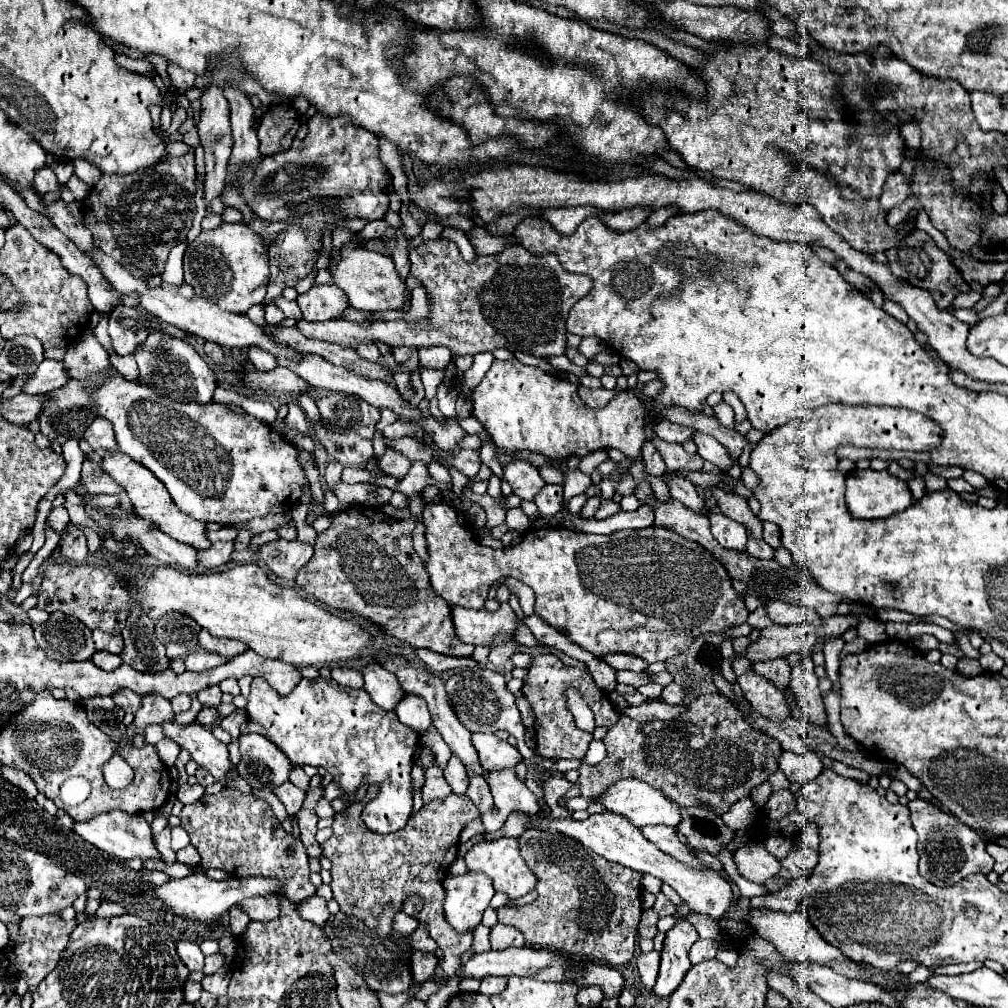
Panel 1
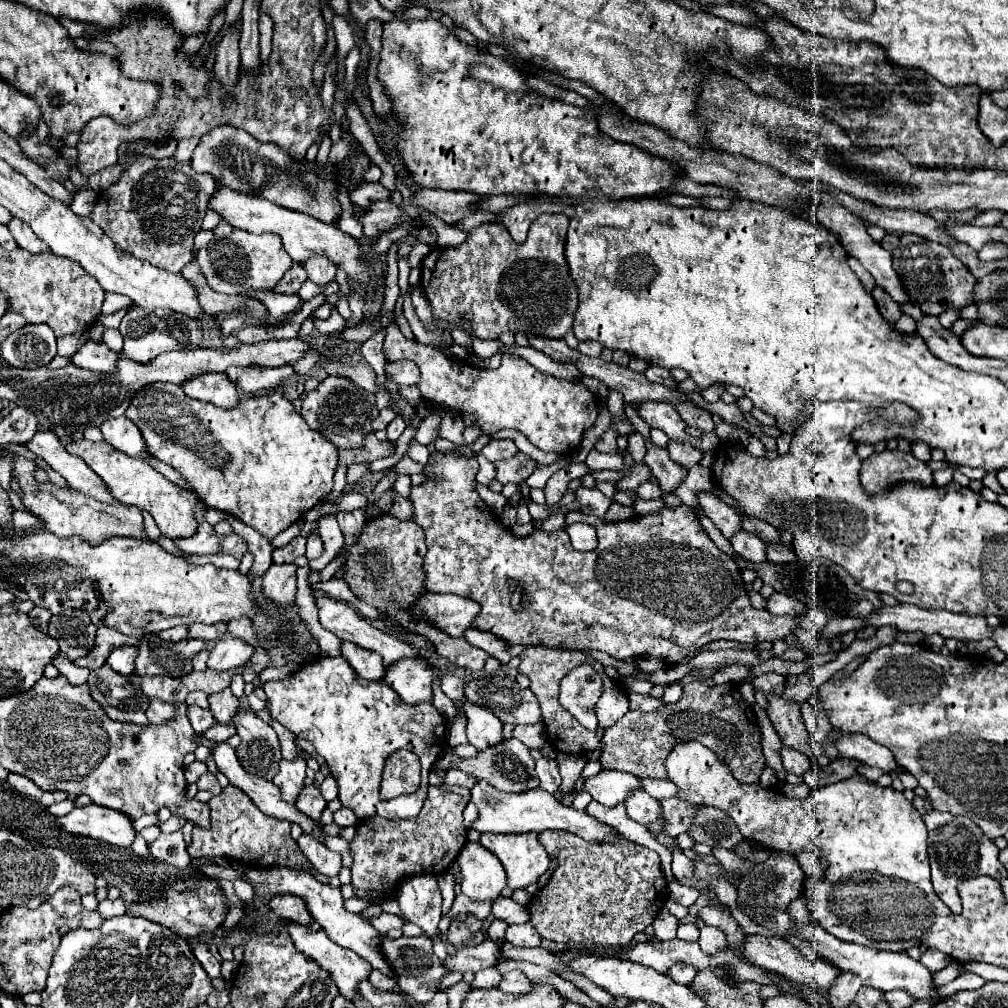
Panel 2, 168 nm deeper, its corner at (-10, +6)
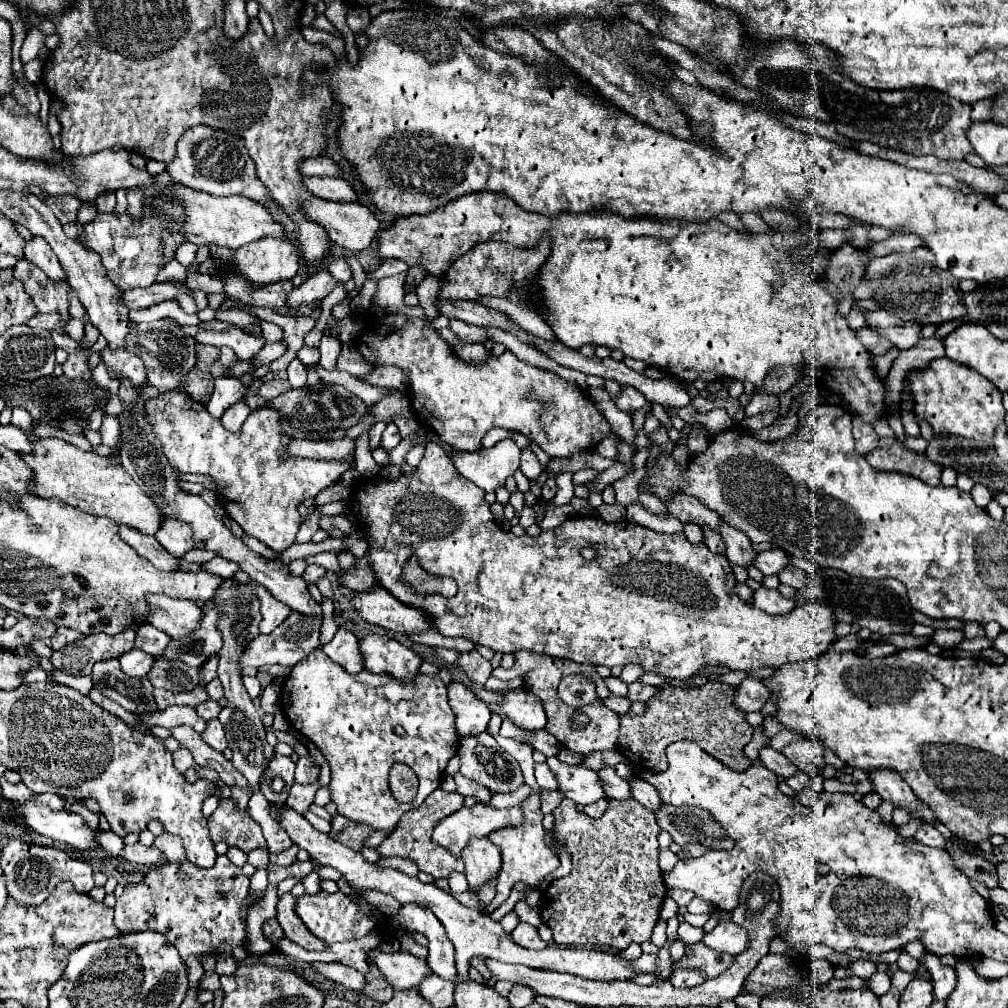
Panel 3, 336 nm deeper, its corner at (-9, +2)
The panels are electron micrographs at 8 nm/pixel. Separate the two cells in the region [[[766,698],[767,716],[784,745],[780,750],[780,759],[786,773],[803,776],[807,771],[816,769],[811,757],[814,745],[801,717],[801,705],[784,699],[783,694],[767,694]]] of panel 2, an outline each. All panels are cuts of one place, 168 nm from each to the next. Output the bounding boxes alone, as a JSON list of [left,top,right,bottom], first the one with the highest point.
[[766,694,814,756],[780,747,816,776]]

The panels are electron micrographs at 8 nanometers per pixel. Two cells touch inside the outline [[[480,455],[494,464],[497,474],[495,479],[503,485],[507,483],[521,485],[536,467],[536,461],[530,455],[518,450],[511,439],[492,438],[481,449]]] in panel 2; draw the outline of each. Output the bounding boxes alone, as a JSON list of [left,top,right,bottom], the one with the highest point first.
[[480,439,518,463],[494,450,536,485]]

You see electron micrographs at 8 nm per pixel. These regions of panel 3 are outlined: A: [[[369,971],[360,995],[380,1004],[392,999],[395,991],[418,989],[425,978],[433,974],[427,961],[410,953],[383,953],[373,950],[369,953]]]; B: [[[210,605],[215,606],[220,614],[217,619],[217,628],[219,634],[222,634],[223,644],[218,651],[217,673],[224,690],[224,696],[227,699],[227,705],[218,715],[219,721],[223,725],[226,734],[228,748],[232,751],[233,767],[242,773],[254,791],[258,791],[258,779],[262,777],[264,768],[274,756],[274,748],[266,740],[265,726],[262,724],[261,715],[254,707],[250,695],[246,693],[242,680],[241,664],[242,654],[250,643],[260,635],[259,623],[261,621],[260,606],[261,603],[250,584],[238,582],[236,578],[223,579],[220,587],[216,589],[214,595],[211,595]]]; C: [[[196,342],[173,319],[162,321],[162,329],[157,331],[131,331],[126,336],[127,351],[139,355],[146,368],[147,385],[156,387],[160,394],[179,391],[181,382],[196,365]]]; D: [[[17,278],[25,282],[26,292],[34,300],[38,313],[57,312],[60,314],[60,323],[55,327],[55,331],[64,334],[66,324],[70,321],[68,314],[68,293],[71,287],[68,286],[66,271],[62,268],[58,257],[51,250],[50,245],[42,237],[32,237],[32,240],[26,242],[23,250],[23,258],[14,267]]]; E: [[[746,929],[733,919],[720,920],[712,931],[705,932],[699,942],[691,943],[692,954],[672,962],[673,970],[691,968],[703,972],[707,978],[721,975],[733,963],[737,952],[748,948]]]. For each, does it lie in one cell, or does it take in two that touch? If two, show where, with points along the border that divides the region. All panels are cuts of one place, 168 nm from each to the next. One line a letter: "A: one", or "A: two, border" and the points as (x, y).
A: two, border (369, 962), (372, 962), (382, 972), (395, 990)
B: one
C: one
D: two, border (23, 258), (25, 257), (41, 268), (54, 280), (66, 281)
E: two, border (699, 941), (711, 949), (728, 952), (732, 955)

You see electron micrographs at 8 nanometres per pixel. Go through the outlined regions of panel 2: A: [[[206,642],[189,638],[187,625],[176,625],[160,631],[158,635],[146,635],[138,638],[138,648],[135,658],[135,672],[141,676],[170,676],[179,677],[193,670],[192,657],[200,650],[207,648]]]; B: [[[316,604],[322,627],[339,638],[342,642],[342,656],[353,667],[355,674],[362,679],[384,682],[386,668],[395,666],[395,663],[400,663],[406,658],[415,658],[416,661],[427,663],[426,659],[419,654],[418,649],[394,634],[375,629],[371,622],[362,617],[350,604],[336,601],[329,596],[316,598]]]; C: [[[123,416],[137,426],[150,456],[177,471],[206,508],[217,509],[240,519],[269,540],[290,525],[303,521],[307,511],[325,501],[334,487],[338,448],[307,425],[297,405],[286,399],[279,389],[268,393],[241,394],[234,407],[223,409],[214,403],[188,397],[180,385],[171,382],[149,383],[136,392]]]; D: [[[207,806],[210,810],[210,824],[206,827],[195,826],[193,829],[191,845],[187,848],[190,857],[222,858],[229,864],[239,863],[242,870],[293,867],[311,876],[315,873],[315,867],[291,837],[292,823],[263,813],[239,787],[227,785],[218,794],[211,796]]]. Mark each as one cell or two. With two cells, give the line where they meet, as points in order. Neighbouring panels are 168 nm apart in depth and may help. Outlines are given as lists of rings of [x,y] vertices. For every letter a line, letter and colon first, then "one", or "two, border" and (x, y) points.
A: two, border (157, 636), (175, 642), (188, 638)
B: two, border (342, 642), (351, 642), (368, 650), (375, 651), (380, 656), (385, 668)
C: one
D: one

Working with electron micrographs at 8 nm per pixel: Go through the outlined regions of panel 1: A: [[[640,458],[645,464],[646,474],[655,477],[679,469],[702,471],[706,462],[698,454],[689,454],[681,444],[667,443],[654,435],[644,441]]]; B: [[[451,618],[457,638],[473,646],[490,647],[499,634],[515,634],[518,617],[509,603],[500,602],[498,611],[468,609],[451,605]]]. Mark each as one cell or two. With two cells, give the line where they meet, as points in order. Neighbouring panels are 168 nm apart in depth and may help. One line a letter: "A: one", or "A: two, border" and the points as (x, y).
A: two, border (648, 438), (659, 455), (668, 471)
B: one

